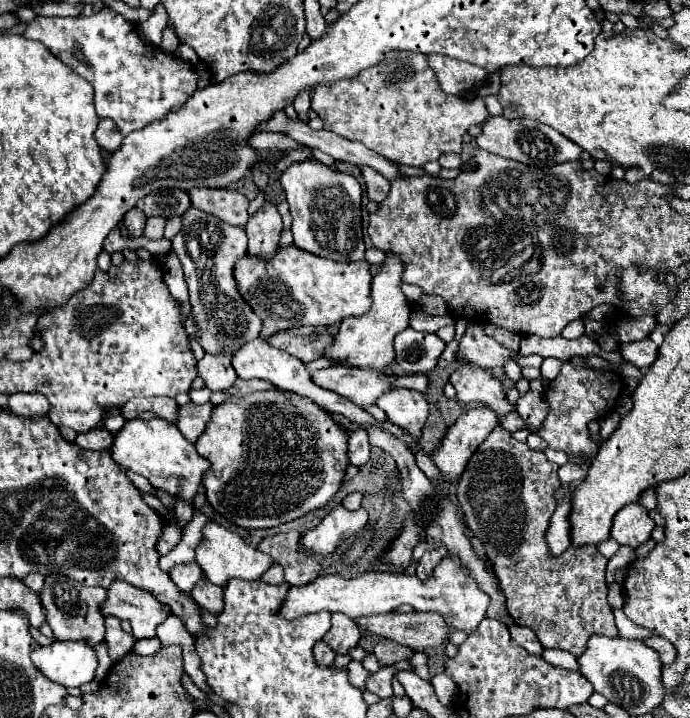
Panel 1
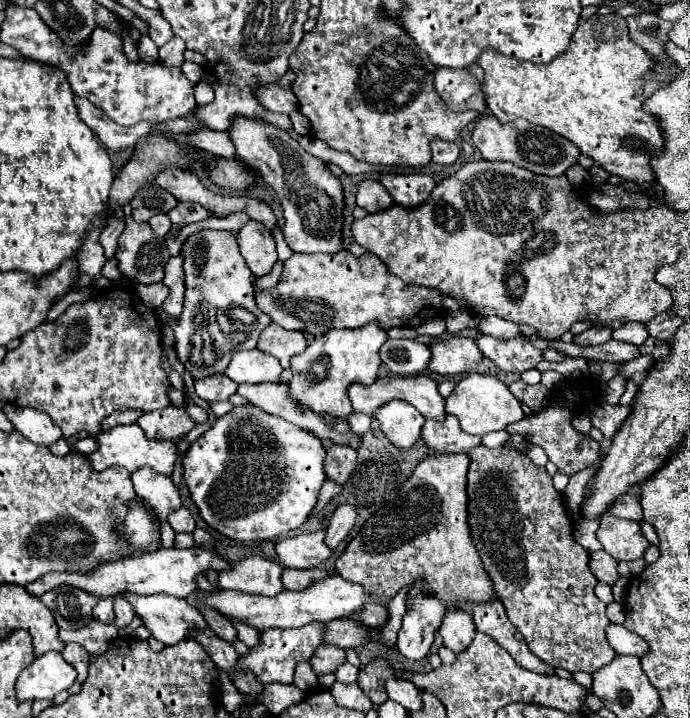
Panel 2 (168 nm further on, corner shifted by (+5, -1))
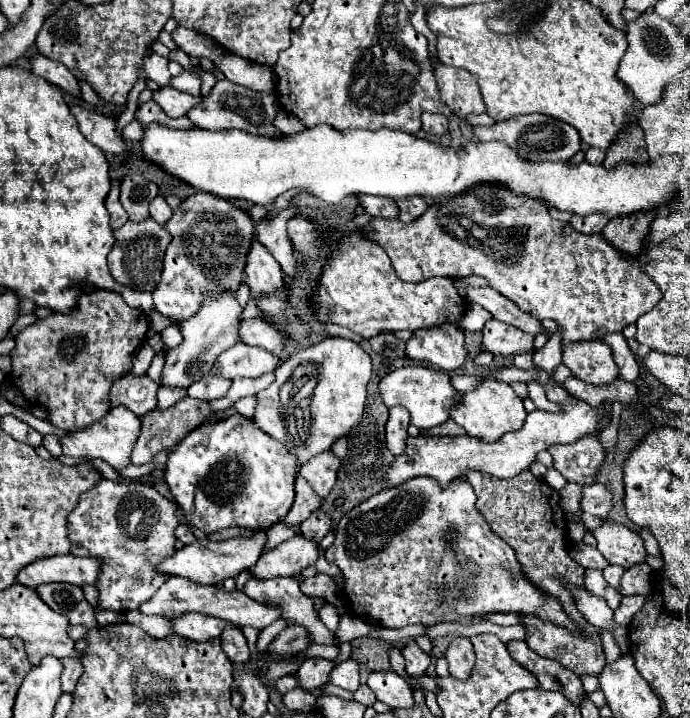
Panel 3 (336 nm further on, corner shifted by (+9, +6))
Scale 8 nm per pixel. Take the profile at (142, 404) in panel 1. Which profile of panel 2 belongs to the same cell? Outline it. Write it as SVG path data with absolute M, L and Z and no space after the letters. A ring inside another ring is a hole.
M167 406L157 412L145 412L137 424L149 434L151 440L179 440L195 427L185 408Z

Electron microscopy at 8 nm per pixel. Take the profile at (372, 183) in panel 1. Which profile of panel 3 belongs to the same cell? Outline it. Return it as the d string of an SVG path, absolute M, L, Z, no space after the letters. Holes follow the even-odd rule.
M361 193L357 195L359 205L365 209L365 213L369 213L371 217L397 217L399 215L399 207L395 205L395 201L389 201L387 197L361 197Z

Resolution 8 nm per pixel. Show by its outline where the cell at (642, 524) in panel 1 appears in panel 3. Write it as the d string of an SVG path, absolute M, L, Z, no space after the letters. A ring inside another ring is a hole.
M603 521L597 529L593 529L593 537L597 539L597 549L601 551L601 555L613 565L629 569L645 561L647 551L643 539L639 537L639 533L621 523Z

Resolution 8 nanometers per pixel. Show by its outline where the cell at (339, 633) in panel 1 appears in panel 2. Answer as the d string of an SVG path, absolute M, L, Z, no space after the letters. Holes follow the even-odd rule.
M321 644L313 656L311 656L311 668L313 672L319 676L325 676L329 672L335 672L337 666L341 666L345 662L345 650L343 648L337 648L337 646L325 646Z

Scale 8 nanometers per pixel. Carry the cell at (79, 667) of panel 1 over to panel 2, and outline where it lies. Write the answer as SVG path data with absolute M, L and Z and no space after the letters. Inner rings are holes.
M47 652L25 668L17 680L17 702L51 700L75 682L75 672L59 652Z

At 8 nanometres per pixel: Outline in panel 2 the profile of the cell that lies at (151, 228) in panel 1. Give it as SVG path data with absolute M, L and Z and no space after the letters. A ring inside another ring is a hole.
M157 214L149 220L153 232L157 232L157 236L165 236L169 230L171 230L171 220L167 214Z

